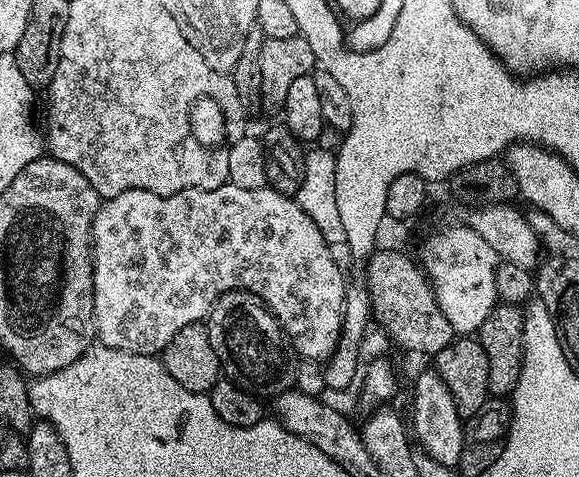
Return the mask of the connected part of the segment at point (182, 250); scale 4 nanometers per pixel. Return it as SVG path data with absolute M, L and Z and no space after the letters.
M227 182L219 189L187 189L174 195L156 195L143 189L131 189L115 197L104 200L95 213L93 222L93 292L95 293L96 342L102 347L119 349L135 353L139 357L153 357L165 350L166 345L175 337L179 329L192 323L200 323L206 318L218 298L228 291L244 288L262 299L269 311L293 343L301 359L328 360L341 340L343 317L345 316L345 288L347 278L341 272L337 259L333 256L334 248L323 237L318 225L315 225L305 210L297 204L296 198L279 193L268 185L259 189L239 189L239 185Z

